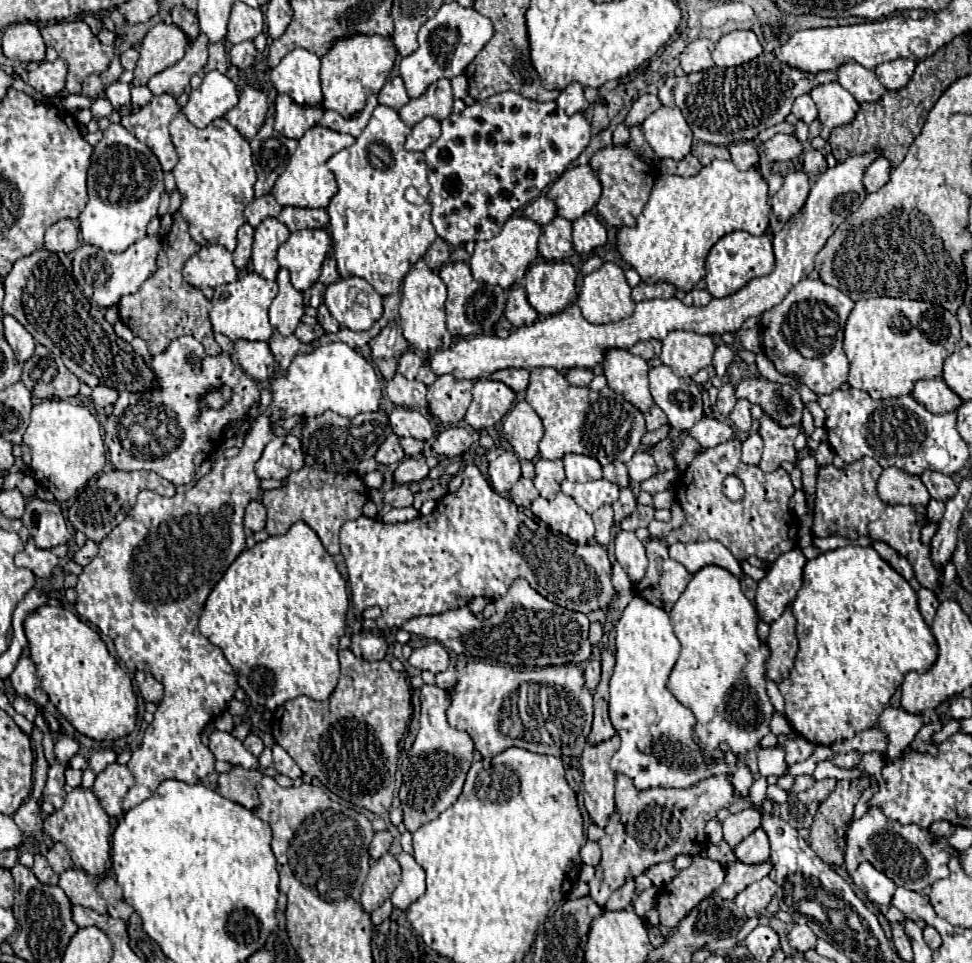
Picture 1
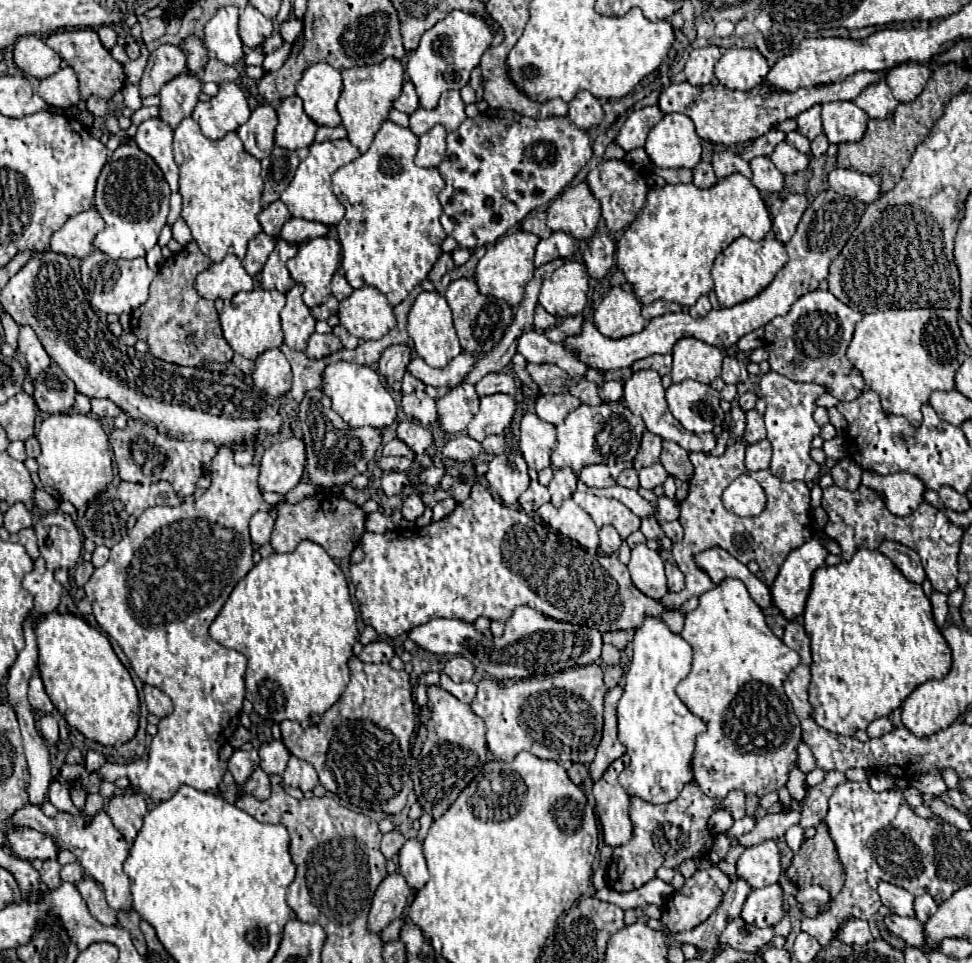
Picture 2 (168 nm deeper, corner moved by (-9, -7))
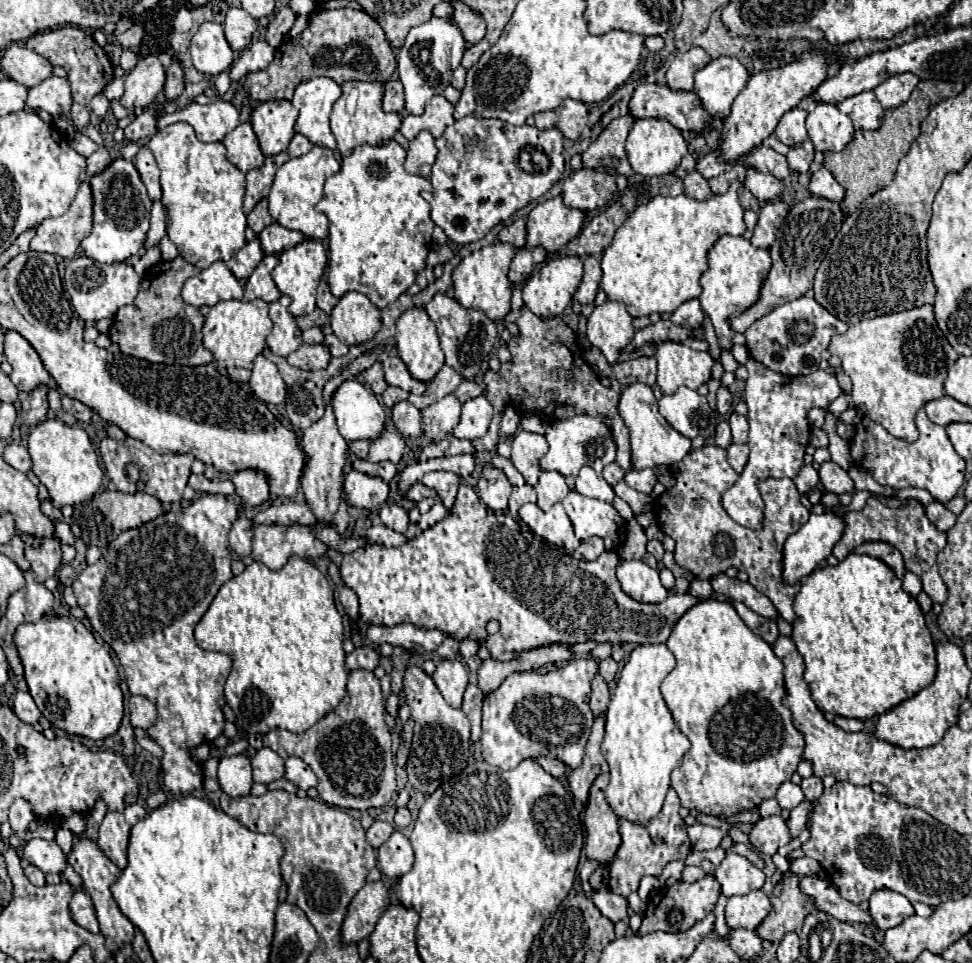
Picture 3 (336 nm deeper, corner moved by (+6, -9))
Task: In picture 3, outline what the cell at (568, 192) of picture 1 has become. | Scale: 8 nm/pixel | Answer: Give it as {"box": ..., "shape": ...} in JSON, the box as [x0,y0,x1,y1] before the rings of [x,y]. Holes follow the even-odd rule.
{"box":[526,196,586,250],"shape":[[[562,196],[540,202],[526,218],[526,246],[544,246],[546,250],[564,248],[582,228],[586,214],[576,208],[568,208]]]}

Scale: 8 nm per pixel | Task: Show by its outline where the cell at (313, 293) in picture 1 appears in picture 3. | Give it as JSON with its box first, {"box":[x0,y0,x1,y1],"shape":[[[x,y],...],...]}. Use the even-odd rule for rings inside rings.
{"box":[296,308,328,330],"shape":[[[316,308],[312,314],[298,316],[298,318],[296,318],[296,322],[298,322],[298,326],[300,326],[302,330],[312,328],[312,326],[324,326],[324,324],[328,324],[328,314],[326,314],[324,310]]]}

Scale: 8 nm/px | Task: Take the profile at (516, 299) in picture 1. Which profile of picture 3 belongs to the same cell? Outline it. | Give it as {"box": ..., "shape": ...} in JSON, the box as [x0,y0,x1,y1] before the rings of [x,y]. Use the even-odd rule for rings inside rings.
{"box":[472,306,632,472],"shape":[[[526,306],[512,310],[508,314],[510,322],[516,322],[520,328],[520,338],[512,338],[508,342],[508,350],[512,354],[510,364],[502,364],[500,372],[488,370],[484,376],[484,396],[494,406],[494,418],[486,436],[475,439],[472,444],[476,451],[494,452],[499,441],[500,418],[506,406],[514,406],[516,410],[528,412],[538,410],[550,420],[564,420],[572,414],[590,414],[590,416],[606,416],[612,424],[612,434],[616,436],[618,456],[616,464],[628,472],[632,468],[632,452],[630,452],[630,434],[624,420],[618,416],[618,398],[620,394],[614,388],[606,388],[600,384],[594,370],[580,356],[580,348],[576,346],[576,332],[570,330],[560,316],[556,318],[538,318]]]}

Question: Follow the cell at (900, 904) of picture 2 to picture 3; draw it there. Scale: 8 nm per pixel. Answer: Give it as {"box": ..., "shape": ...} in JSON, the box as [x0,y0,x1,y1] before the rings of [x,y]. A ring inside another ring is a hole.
{"box":[870,890,914,930],"shape":[[[876,890],[870,896],[870,914],[880,930],[888,930],[914,914],[908,898],[892,890]]]}

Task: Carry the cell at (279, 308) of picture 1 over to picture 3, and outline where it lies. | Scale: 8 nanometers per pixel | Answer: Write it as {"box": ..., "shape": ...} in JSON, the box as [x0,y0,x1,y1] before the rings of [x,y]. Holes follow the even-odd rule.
{"box":[268,296,302,356],"shape":[[[280,296],[270,304],[270,320],[274,322],[274,328],[268,336],[268,346],[278,356],[288,356],[302,344],[300,328],[294,316],[288,312],[288,306],[290,296]]]}

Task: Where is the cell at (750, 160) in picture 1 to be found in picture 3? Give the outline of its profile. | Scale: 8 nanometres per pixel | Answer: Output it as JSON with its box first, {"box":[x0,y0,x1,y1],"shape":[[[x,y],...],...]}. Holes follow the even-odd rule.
{"box":[744,166,784,202],"shape":[[[748,166],[746,178],[744,178],[744,188],[750,190],[760,202],[770,202],[782,194],[784,184],[778,178],[774,178],[772,174],[762,174],[756,168]]]}

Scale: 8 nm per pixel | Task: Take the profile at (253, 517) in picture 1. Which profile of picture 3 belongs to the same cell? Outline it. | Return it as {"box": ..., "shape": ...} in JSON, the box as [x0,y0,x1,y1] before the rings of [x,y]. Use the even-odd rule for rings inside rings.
{"box":[230,516,252,556],"shape":[[[240,516],[230,530],[230,548],[240,556],[248,556],[252,546],[252,520]]]}

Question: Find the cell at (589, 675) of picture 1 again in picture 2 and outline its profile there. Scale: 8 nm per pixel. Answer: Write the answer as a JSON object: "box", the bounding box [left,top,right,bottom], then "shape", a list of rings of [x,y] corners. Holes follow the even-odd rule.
{"box":[605,666,623,688],"shape":[[[607,666],[605,668],[605,686],[607,688],[613,688],[621,682],[623,678],[623,668],[621,666]]]}

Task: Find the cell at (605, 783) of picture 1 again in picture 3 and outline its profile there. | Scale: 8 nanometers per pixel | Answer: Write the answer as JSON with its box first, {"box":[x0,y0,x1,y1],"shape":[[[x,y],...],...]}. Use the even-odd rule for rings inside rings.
{"box":[584,774,620,866],"shape":[[[600,774],[590,786],[590,796],[584,814],[586,844],[584,852],[590,860],[606,866],[620,846],[618,816],[604,798],[604,788],[608,784],[608,774]]]}

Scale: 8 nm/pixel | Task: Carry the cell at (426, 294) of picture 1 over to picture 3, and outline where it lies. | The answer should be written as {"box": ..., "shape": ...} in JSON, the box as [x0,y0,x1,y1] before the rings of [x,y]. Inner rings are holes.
{"box":[396,306,444,382],"shape":[[[414,306],[396,320],[396,350],[416,380],[430,382],[442,368],[444,354],[436,324],[424,308]]]}

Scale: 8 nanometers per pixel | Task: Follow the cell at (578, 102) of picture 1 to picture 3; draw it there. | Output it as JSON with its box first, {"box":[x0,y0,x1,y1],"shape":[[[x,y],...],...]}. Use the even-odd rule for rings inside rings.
{"box":[558,98,588,140],"shape":[[[566,98],[560,108],[558,108],[558,128],[562,130],[562,134],[570,140],[578,140],[580,132],[584,130],[584,126],[588,124],[588,108],[584,102]]]}

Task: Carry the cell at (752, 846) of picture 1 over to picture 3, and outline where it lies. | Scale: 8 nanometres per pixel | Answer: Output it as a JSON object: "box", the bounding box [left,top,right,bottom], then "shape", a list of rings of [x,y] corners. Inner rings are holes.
{"box":[714,854,766,898],"shape":[[[726,854],[714,876],[722,886],[722,894],[728,898],[758,890],[766,880],[764,872],[740,854]]]}

